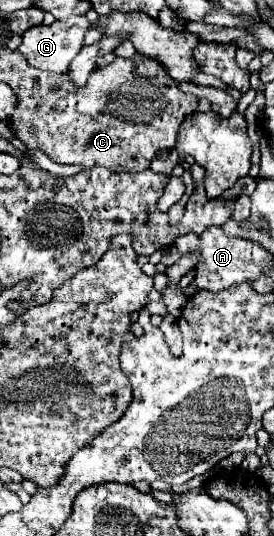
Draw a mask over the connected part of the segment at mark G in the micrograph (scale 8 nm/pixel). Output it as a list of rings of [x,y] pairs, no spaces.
[[[72,16],[68,20],[56,20],[50,26],[46,26],[46,24],[32,26],[24,32],[18,52],[22,52],[26,56],[26,60],[32,68],[58,72],[58,74],[68,72],[70,62],[80,52],[80,48],[84,46],[84,34],[88,28],[90,28],[90,22],[86,16]]]

